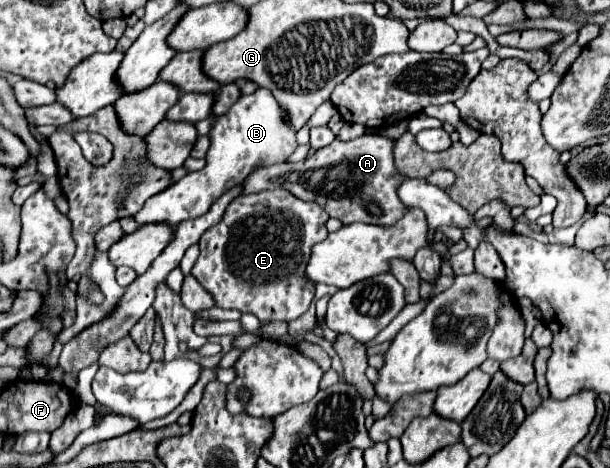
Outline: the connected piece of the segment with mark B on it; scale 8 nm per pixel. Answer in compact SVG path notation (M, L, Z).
M257 89L251 95L241 95L237 103L229 107L225 115L211 115L213 127L209 131L211 147L207 151L207 165L201 171L189 171L183 179L171 183L165 191L145 201L135 219L147 223L177 225L185 219L195 219L207 213L207 209L231 187L239 185L257 167L273 163L285 163L297 149L297 137L293 125L287 125L285 115L269 89Z

